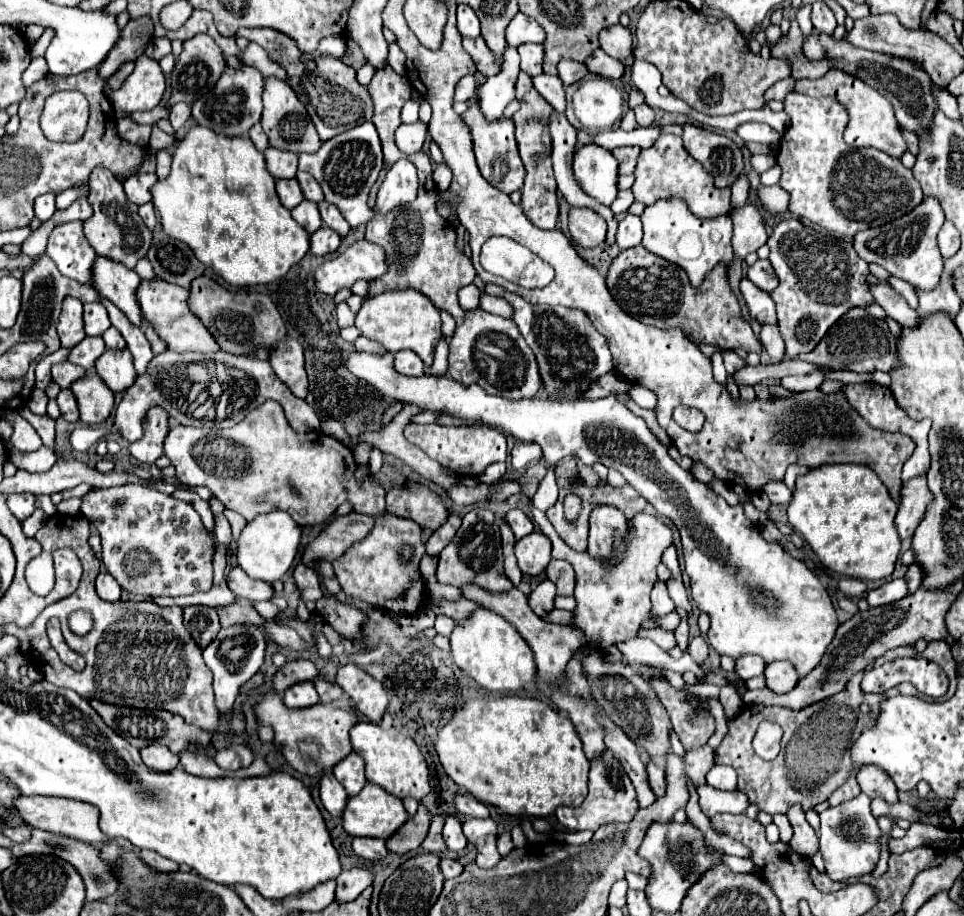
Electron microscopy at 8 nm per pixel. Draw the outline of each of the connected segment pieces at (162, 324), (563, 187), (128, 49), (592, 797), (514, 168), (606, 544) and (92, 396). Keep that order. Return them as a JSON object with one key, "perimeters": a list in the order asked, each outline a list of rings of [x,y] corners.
{"perimeters":[[[[154,277],[150,281],[140,281],[138,291],[136,291],[136,299],[138,299],[138,305],[142,309],[144,321],[158,331],[158,335],[162,337],[162,341],[168,345],[170,351],[176,351],[176,353],[220,351],[214,337],[206,331],[206,327],[202,327],[202,321],[194,313],[190,313],[190,309],[186,305],[186,299],[188,299],[186,289]]],[[[562,113],[552,115],[550,135],[552,135],[552,155],[550,157],[554,163],[558,191],[562,191],[564,199],[572,207],[588,207],[588,209],[594,209],[600,217],[604,217],[604,221],[608,223],[608,235],[606,235],[604,243],[612,245],[616,227],[618,227],[614,213],[610,211],[610,207],[604,207],[596,199],[590,199],[590,195],[586,195],[582,191],[582,187],[578,187],[578,181],[574,179],[572,161],[574,161],[574,147],[576,147],[576,129],[568,123],[566,115],[562,115]]],[[[138,17],[138,19],[128,21],[128,25],[122,29],[122,39],[116,43],[114,51],[110,51],[110,55],[106,55],[106,59],[102,61],[102,67],[96,69],[98,75],[108,79],[110,75],[116,73],[116,69],[122,63],[134,61],[136,57],[140,57],[150,39],[152,39],[152,19],[150,17]]],[[[606,751],[604,755],[598,755],[590,767],[588,795],[586,795],[584,803],[576,809],[574,807],[558,807],[556,817],[568,831],[582,831],[582,829],[596,831],[598,827],[608,825],[608,823],[618,823],[618,821],[628,823],[630,819],[634,819],[636,811],[638,811],[638,801],[636,801],[634,785],[630,783],[622,765],[612,757],[612,753]]],[[[478,97],[468,101],[468,109],[460,117],[470,127],[474,153],[476,153],[476,161],[478,161],[482,177],[504,193],[518,191],[524,183],[524,165],[520,161],[516,139],[514,139],[514,123],[506,117],[498,119],[498,123],[486,123],[486,117],[482,115],[482,111],[478,111]]],[[[594,507],[590,513],[588,553],[596,559],[612,557],[612,533],[626,531],[626,517],[616,507]]],[[[86,375],[72,383],[72,393],[78,401],[80,421],[88,427],[104,423],[112,411],[114,395],[98,375]]]]}

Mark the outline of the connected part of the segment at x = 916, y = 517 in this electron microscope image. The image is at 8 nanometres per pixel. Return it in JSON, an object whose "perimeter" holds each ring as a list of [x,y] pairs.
{"perimeter":[[[916,475],[902,483],[900,507],[896,515],[896,529],[900,539],[910,539],[914,529],[926,515],[926,507],[934,501],[932,491],[926,485],[926,475]]]}

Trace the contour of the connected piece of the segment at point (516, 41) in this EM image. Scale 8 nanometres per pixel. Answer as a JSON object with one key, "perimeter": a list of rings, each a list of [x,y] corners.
{"perimeter":[[[518,13],[506,27],[506,41],[510,47],[520,47],[524,43],[544,43],[544,37],[546,33],[542,27],[524,13]]]}

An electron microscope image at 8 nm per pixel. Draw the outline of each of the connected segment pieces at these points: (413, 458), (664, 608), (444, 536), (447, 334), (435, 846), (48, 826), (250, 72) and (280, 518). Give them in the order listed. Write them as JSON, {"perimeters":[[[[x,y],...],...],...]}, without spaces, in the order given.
{"perimeters":[[[[404,405],[404,409],[386,427],[382,427],[378,431],[360,433],[360,441],[378,447],[382,453],[394,455],[394,459],[415,469],[414,471],[420,474],[423,480],[431,481],[447,489],[459,481],[458,476],[448,468],[442,467],[436,460],[431,459],[402,435],[410,417],[420,411],[422,409],[418,409],[414,405]]],[[[658,581],[654,587],[654,593],[652,593],[652,613],[658,617],[658,615],[666,615],[670,611],[674,611],[674,601],[670,601],[666,583]]],[[[450,515],[448,521],[430,535],[430,539],[428,539],[428,543],[426,543],[426,553],[428,553],[428,555],[440,555],[442,549],[444,549],[444,547],[450,543],[450,539],[456,535],[460,523],[462,523],[462,519],[460,519],[458,515]]],[[[441,311],[440,316],[442,321],[442,326],[441,326],[442,335],[448,342],[450,342],[450,339],[454,335],[456,322],[454,318],[446,311]]],[[[440,815],[432,817],[432,825],[430,825],[430,831],[428,831],[428,837],[422,843],[424,851],[444,853],[448,849],[446,843],[444,843],[444,837],[442,837],[442,825],[444,825],[444,819]]],[[[18,797],[14,801],[20,815],[30,827],[44,829],[56,835],[64,835],[70,839],[82,839],[84,843],[98,843],[104,839],[100,827],[98,827],[98,809],[90,803],[74,801],[74,799],[62,799],[62,797]]],[[[226,67],[216,87],[200,97],[196,103],[192,103],[192,117],[198,121],[198,125],[208,127],[216,131],[218,135],[226,137],[238,137],[246,135],[254,123],[260,123],[262,117],[262,95],[264,91],[264,79],[258,69],[254,67],[242,67],[240,71],[234,71],[232,67]]],[[[272,511],[266,515],[256,515],[240,531],[238,545],[236,545],[238,565],[246,571],[248,577],[274,583],[294,563],[294,557],[296,557],[298,545],[300,545],[300,535],[302,535],[300,525],[294,523],[294,519],[290,519],[290,515],[286,511]]]]}

